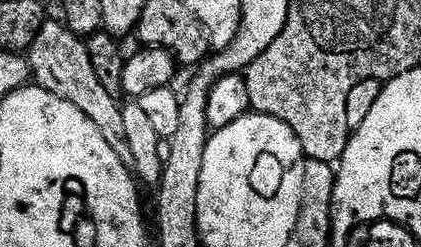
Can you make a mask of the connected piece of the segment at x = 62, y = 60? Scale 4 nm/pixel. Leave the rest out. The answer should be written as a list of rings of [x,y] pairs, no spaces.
[[[46,20],[27,50],[29,68],[36,84],[59,95],[59,99],[67,99],[67,103],[75,103],[75,107],[83,110],[91,123],[95,123],[95,127],[103,131],[103,137],[107,139],[107,143],[111,143],[119,159],[126,163],[132,162],[131,147],[127,147],[125,142],[127,131],[123,128],[122,106],[118,98],[109,94],[103,83],[99,83],[99,75],[95,75],[95,67],[91,63],[85,41],[73,33],[68,25],[57,21]]]

